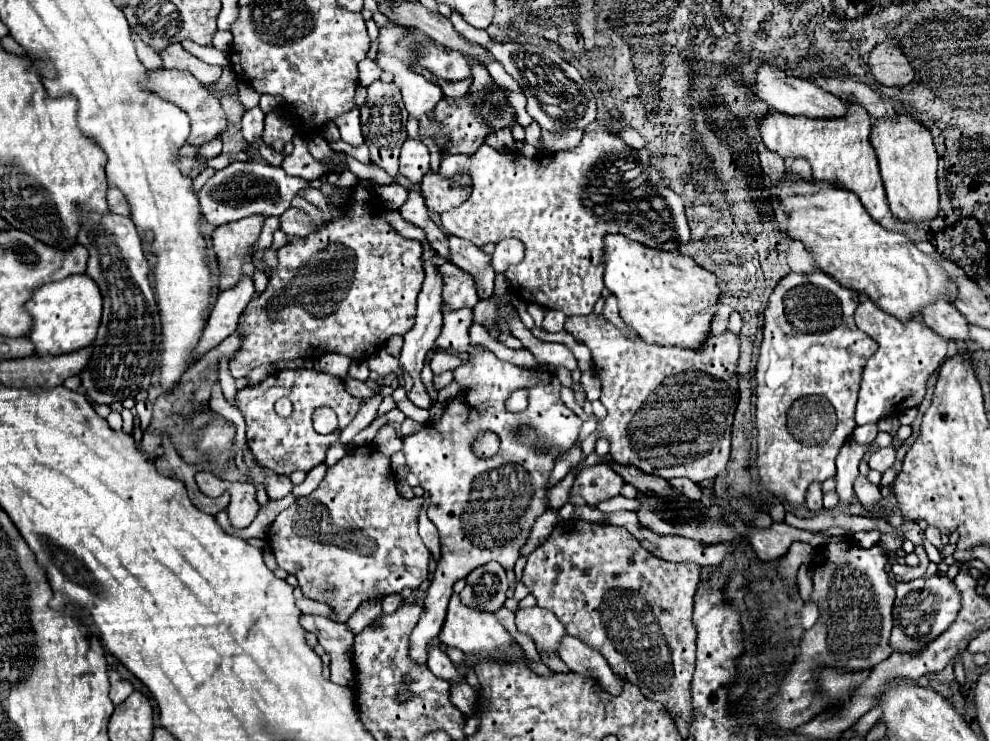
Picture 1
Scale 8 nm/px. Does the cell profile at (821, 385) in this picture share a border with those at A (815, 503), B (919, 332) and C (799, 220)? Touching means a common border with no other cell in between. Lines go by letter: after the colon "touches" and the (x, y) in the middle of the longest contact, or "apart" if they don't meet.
A: touches (807, 488)
B: touches (866, 361)
C: touches (839, 282)

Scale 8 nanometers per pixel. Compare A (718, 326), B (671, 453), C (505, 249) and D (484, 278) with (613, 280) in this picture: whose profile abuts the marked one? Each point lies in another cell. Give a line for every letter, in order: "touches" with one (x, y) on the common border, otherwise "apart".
A: touches (713, 317)
B: touches (676, 345)
C: apart
D: apart

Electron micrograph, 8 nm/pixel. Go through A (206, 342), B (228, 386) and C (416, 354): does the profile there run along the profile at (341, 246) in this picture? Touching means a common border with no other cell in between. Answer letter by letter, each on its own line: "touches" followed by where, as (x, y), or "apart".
A: touches (244, 309)
B: touches (230, 371)
C: touches (419, 292)

